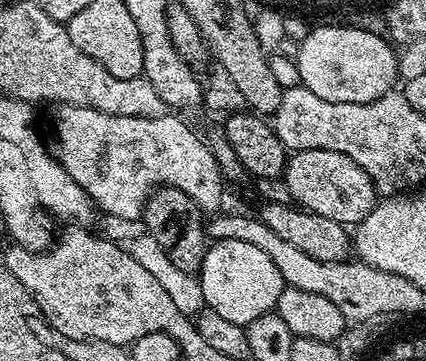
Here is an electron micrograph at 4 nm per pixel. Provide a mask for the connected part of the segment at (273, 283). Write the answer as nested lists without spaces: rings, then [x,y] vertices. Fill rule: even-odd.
[[[218,240],[205,250],[199,273],[203,298],[215,314],[223,314],[230,322],[247,325],[255,318],[274,311],[281,291],[287,286],[279,274],[279,266],[251,242]]]

